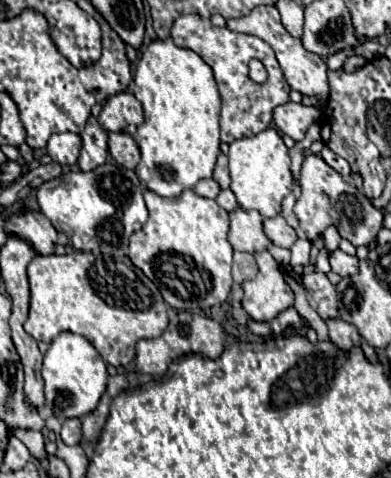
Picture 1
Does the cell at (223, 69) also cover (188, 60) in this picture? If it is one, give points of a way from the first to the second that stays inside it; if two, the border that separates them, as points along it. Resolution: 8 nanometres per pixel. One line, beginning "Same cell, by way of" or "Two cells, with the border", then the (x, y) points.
Two cells, with the border (171, 36), (178, 47), (191, 49), (194, 53), (200, 55), (214, 72), (221, 97), (219, 120), (221, 142)

